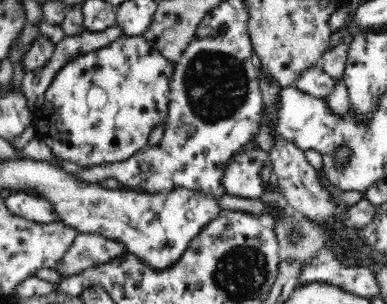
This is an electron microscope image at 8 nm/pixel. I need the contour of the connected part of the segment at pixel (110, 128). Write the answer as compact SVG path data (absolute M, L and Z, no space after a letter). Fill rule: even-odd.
M123 34L114 43L74 59L56 73L41 107L32 114L37 139L50 146L54 155L82 168L111 164L132 157L148 146L151 129L163 123L168 107L168 82L174 64L160 56L142 36Z

